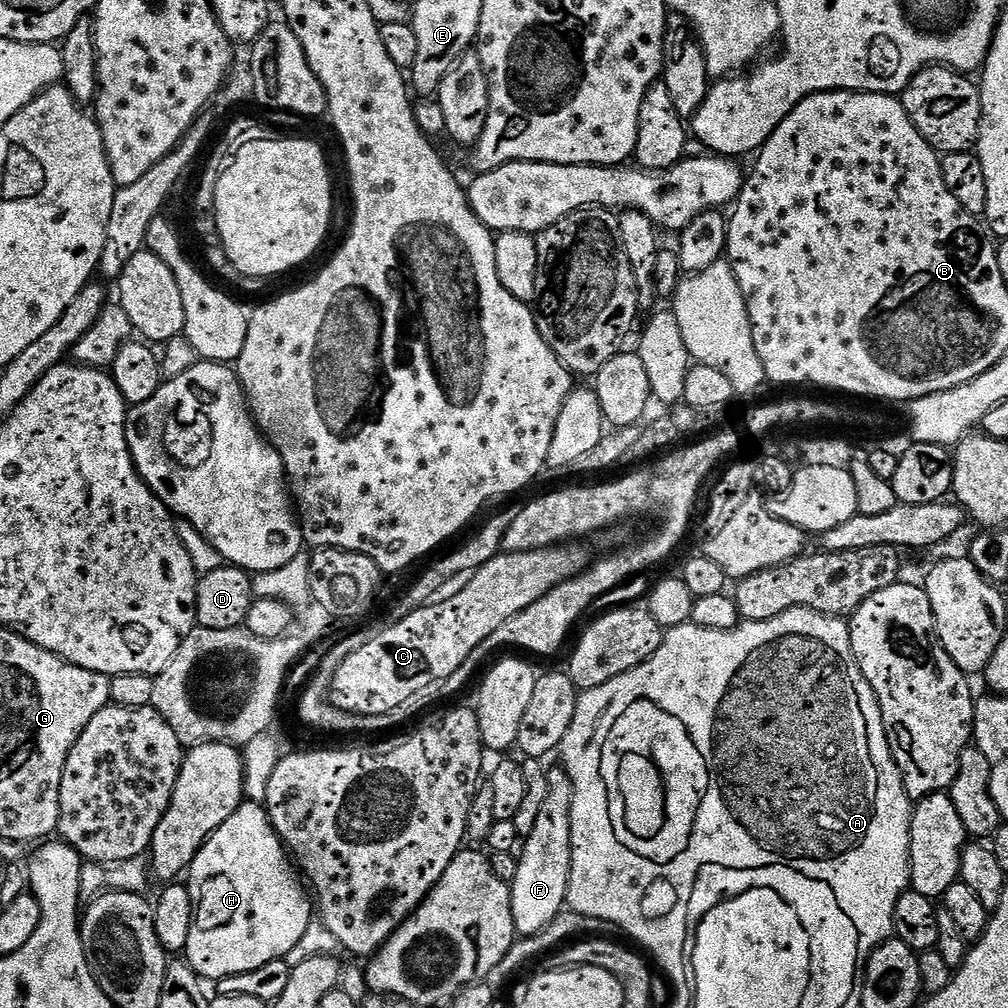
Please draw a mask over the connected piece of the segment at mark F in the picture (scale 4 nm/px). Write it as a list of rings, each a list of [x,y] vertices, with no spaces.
[[[562,766],[548,771],[548,792],[530,836],[525,837],[518,856],[518,874],[510,881],[512,913],[521,937],[538,934],[565,911],[570,882],[572,850],[573,782]]]

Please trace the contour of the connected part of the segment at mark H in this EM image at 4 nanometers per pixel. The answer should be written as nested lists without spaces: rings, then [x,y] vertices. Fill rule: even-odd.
[[[263,803],[241,804],[200,847],[199,854],[186,873],[186,884],[194,905],[186,949],[186,960],[192,971],[205,981],[219,982],[234,974],[258,970],[258,966],[266,966],[266,962],[291,957],[291,952],[303,942],[312,920],[314,924],[314,904],[302,880],[300,885],[299,879],[301,877],[283,840],[274,830],[267,807]]]

